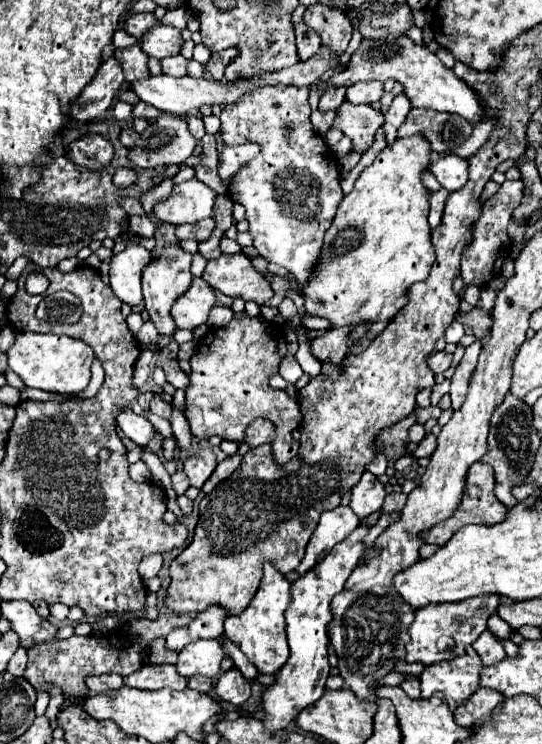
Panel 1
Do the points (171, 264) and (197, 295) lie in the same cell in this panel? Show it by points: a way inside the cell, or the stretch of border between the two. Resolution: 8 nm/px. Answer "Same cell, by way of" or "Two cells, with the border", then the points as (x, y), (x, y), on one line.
Two cells, with the border (179, 329), (175, 318), (172, 318), (172, 306), (175, 305), (178, 298), (187, 294), (193, 276)

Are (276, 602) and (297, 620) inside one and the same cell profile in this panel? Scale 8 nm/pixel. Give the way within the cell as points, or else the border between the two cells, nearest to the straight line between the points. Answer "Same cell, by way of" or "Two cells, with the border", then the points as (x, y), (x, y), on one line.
Two cells, with the border (276, 675), (290, 657), (285, 613), (288, 606), (292, 603), (292, 583)

